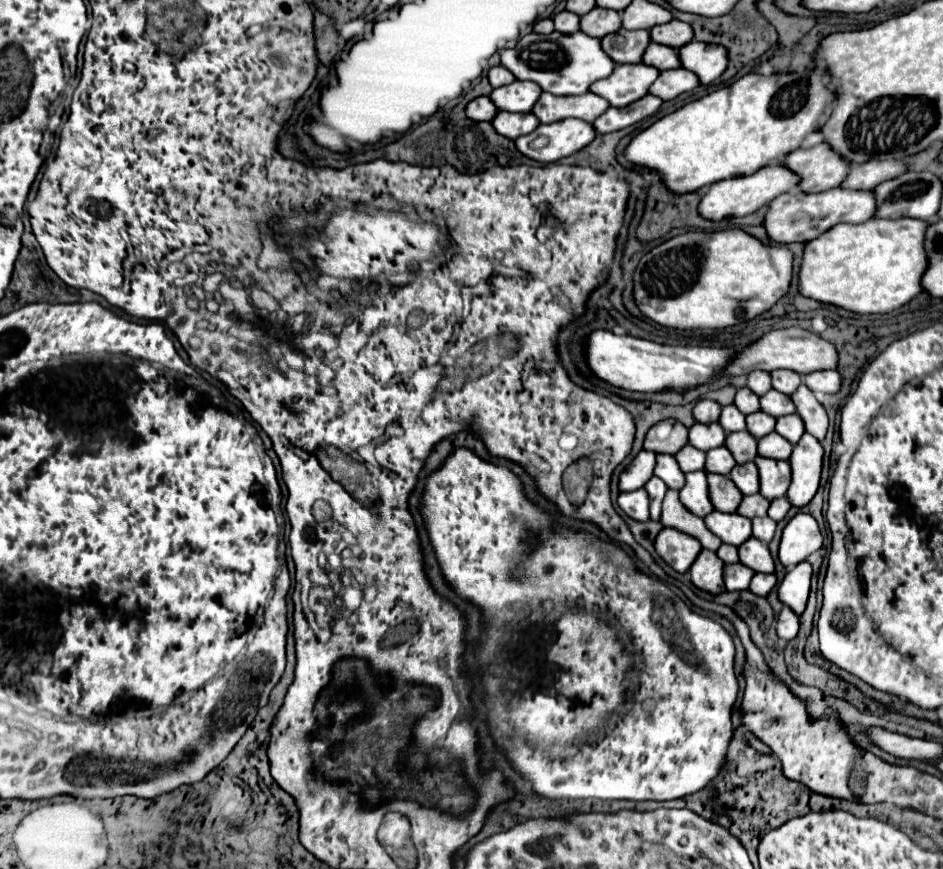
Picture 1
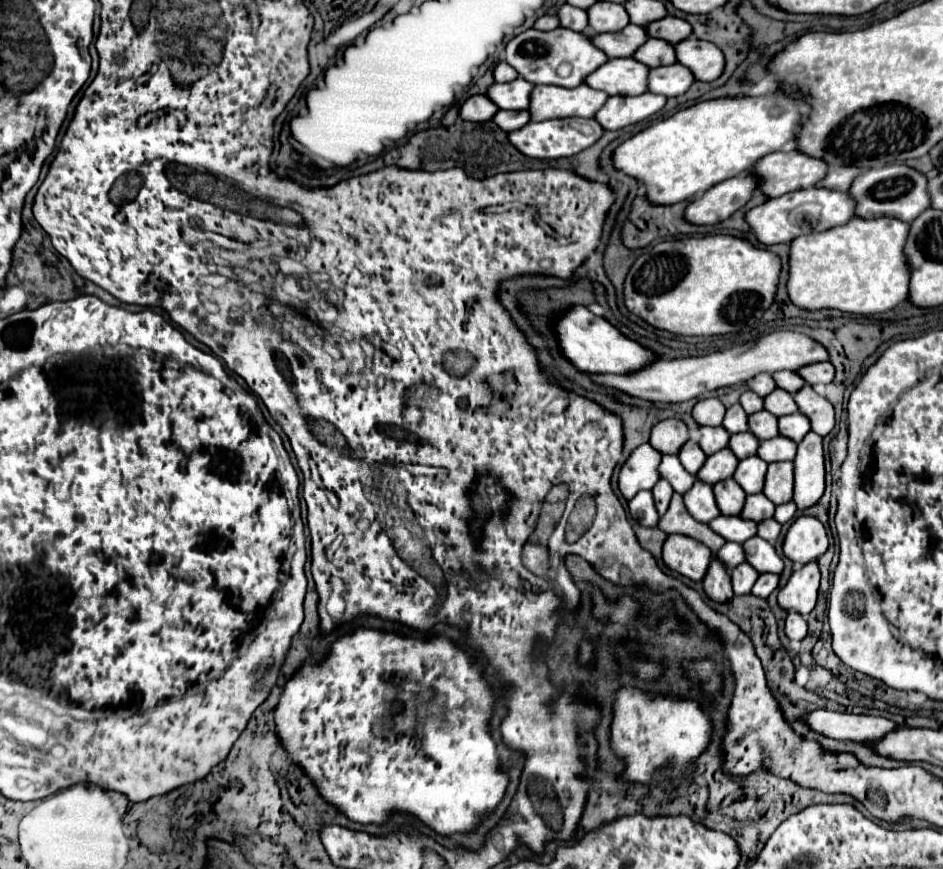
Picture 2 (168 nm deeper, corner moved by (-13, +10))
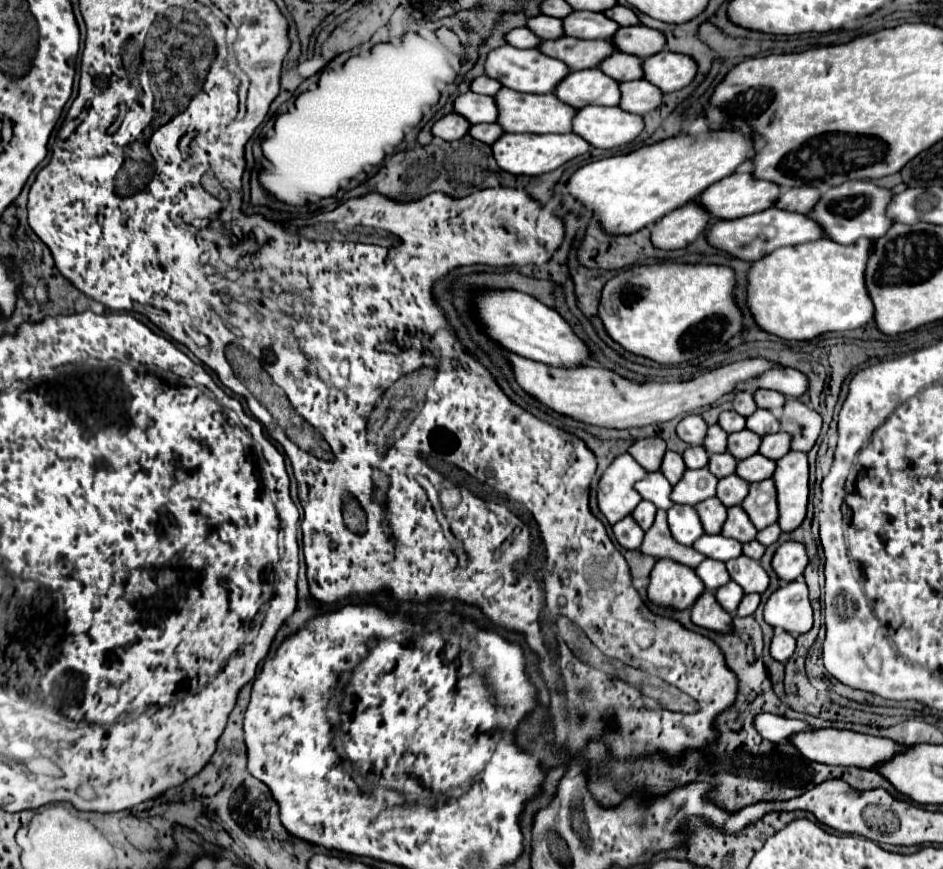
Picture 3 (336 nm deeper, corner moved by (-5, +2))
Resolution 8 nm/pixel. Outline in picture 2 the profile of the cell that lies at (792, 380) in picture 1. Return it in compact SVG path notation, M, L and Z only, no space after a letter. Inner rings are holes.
M780 370L780 372L774 372L772 374L774 380L776 380L776 386L790 392L790 394L796 394L806 382L802 380L802 376L794 370Z

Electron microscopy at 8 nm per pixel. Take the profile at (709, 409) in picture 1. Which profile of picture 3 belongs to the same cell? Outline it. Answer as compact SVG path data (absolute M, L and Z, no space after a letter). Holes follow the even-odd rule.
M686 416L676 428L676 434L680 440L684 440L690 446L700 446L702 438L706 436L706 422L700 416Z

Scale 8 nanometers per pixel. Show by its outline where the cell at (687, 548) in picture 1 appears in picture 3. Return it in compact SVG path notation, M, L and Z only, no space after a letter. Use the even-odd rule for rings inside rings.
M662 560L654 564L648 586L648 600L660 608L686 610L704 592L702 580L696 578L694 570L678 566L678 562Z

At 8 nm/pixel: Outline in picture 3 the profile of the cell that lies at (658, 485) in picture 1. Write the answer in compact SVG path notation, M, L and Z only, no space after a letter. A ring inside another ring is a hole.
M642 500L642 502L634 508L634 512L632 512L634 522L636 522L644 532L652 526L654 516L656 516L656 506L652 506L652 502L644 502L644 500Z

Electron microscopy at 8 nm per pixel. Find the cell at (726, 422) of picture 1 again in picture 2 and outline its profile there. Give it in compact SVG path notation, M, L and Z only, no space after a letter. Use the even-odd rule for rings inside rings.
M734 404L726 410L726 416L724 416L724 422L722 426L726 430L730 430L730 434L736 434L736 432L746 432L748 430L748 414L744 412L744 408L740 404Z

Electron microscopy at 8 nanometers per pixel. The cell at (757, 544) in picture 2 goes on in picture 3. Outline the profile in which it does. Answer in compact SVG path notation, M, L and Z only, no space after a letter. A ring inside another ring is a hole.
M738 556L730 562L726 562L726 570L730 574L730 580L734 580L738 586L742 586L744 594L764 594L768 588L768 574L760 566L760 562L754 562L752 558Z

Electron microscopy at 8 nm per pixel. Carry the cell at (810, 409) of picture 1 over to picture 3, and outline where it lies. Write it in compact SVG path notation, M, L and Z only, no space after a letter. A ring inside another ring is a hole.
M786 398L782 416L780 416L780 430L792 436L790 450L796 452L810 452L822 428L822 418L818 412L808 408L806 404Z

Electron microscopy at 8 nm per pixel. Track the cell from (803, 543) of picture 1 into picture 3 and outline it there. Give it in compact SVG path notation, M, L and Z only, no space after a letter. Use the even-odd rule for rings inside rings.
M784 542L772 558L772 568L782 582L800 580L806 564L808 564L806 548L800 542Z

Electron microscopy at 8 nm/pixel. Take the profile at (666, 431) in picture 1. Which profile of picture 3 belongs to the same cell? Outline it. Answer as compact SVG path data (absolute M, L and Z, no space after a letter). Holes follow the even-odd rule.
M658 436L654 438L644 438L636 440L628 454L646 470L646 472L656 472L658 466L662 464L662 454L666 452L666 442Z

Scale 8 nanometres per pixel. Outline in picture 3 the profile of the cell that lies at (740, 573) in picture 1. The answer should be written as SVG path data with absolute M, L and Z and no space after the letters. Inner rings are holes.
M728 582L726 586L722 586L722 590L716 592L716 600L718 604L728 612L728 614L734 614L740 600L742 600L742 588L736 584L736 582Z

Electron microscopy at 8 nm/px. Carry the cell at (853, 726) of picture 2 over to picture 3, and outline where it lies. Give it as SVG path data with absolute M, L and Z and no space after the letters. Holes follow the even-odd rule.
M760 712L760 714L754 716L754 730L762 738L778 744L780 740L786 742L788 736L796 734L798 730L812 730L812 726L802 722L802 720L788 720L788 718L780 718L776 714Z

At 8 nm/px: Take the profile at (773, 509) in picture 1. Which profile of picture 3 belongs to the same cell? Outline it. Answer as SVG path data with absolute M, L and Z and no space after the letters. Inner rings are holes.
M772 524L772 526L768 526L766 530L760 530L760 532L756 534L756 540L758 540L762 546L770 546L770 544L774 544L774 542L778 540L778 536L780 536L780 528L778 528L778 524Z

